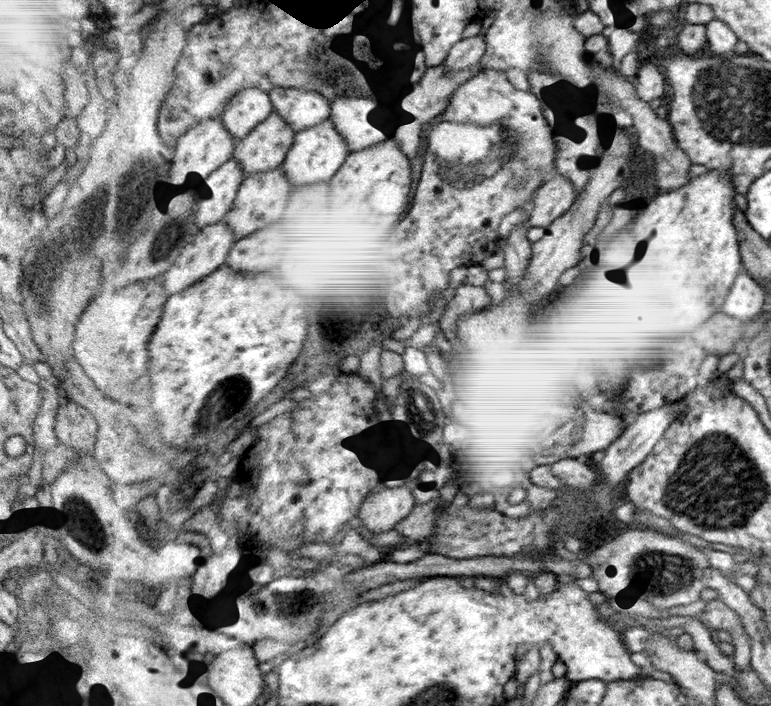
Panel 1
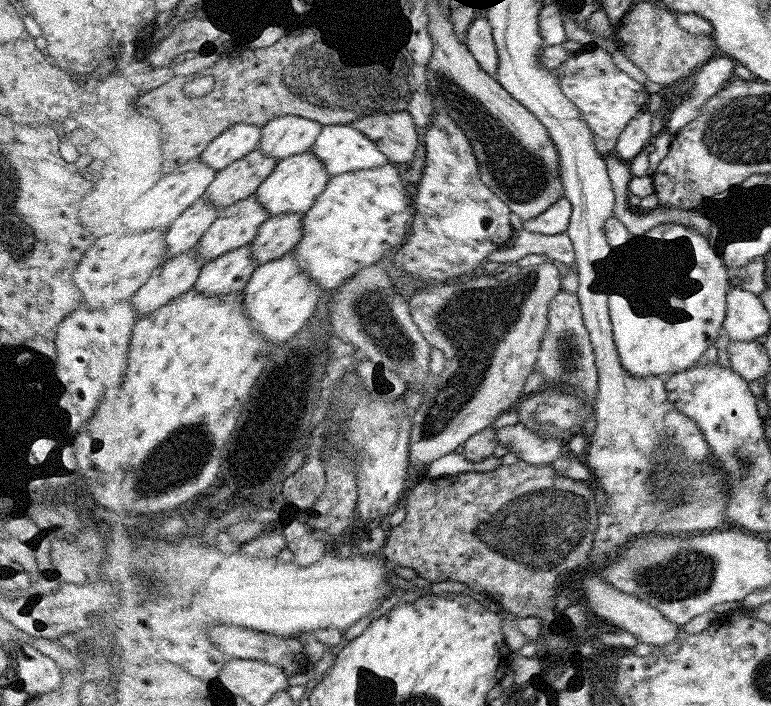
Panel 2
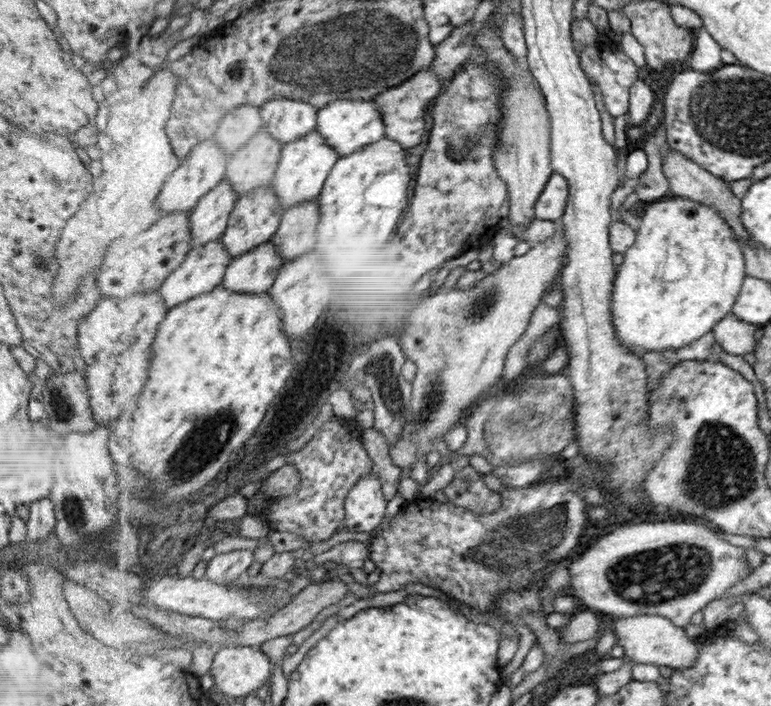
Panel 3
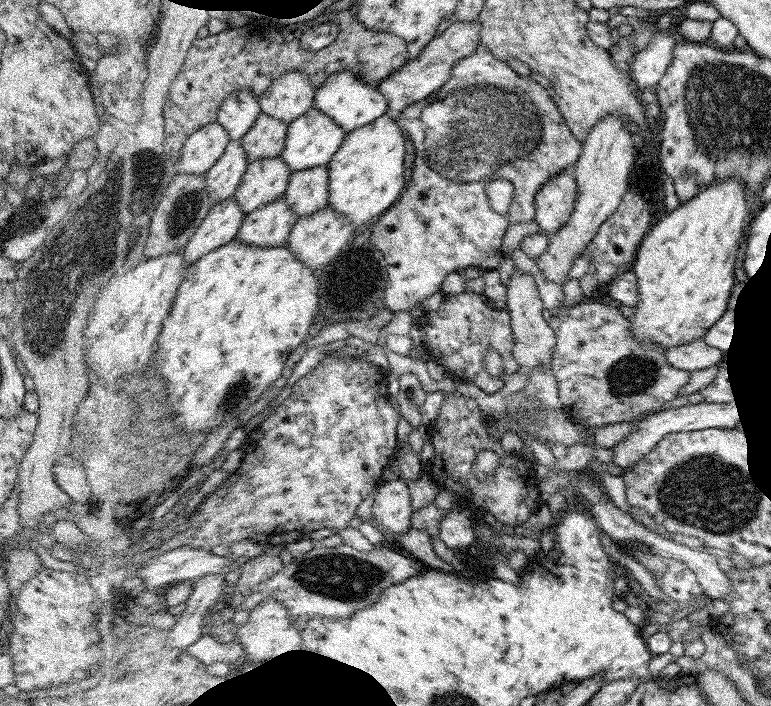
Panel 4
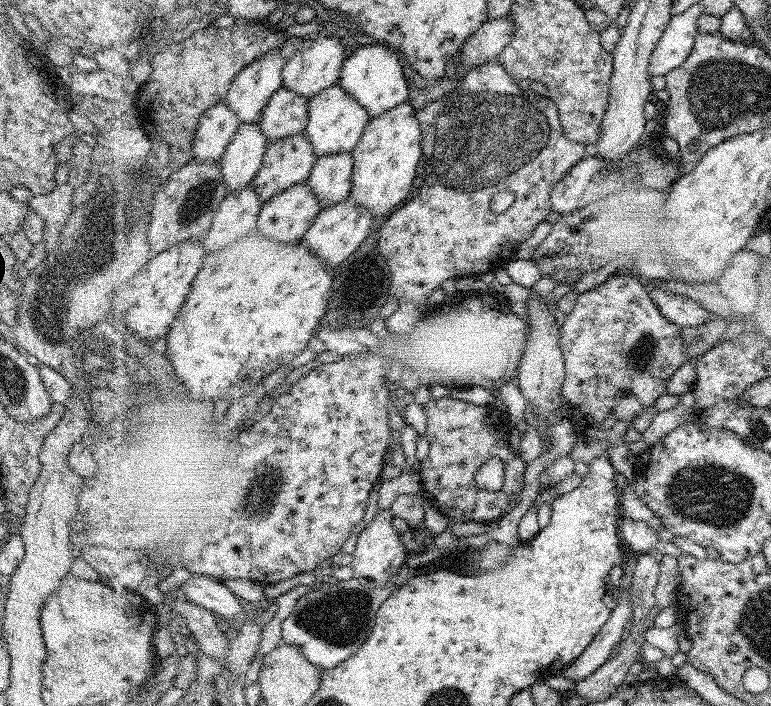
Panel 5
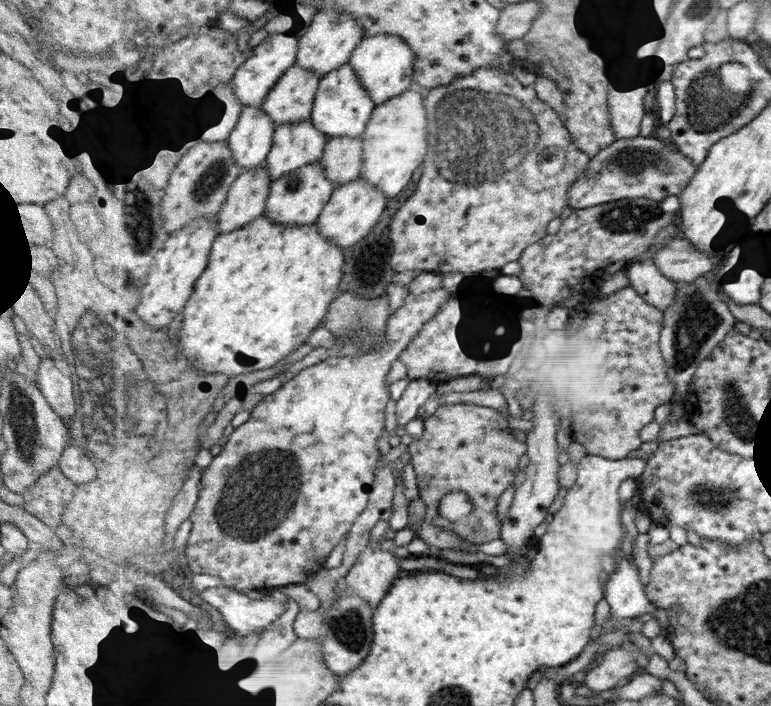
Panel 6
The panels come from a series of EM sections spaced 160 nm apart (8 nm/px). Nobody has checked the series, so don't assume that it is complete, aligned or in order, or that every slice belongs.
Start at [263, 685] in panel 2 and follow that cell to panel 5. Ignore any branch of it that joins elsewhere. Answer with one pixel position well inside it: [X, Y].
[289, 680]

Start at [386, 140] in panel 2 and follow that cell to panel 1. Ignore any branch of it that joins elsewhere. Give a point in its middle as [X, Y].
[420, 105]

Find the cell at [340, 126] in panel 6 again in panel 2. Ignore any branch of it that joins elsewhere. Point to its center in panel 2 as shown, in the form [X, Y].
[302, 177]

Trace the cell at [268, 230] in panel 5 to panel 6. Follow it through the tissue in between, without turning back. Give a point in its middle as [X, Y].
[298, 199]

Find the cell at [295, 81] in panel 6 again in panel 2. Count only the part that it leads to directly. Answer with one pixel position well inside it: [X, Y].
[238, 182]

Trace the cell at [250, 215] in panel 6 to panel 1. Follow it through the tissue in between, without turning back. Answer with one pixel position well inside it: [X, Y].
[209, 252]

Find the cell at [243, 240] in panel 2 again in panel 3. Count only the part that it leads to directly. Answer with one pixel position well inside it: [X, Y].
[256, 218]

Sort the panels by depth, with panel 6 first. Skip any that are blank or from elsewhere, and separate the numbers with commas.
6, 5, 4, 1, 3, 2

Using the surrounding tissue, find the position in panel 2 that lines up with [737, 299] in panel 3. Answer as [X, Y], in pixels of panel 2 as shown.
[727, 309]

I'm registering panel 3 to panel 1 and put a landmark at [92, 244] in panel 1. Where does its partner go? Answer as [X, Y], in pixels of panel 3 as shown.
[110, 236]

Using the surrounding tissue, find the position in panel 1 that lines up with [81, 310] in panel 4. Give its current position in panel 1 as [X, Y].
[76, 312]

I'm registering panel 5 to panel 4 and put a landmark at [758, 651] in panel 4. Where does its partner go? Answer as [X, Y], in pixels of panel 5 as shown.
[744, 648]

